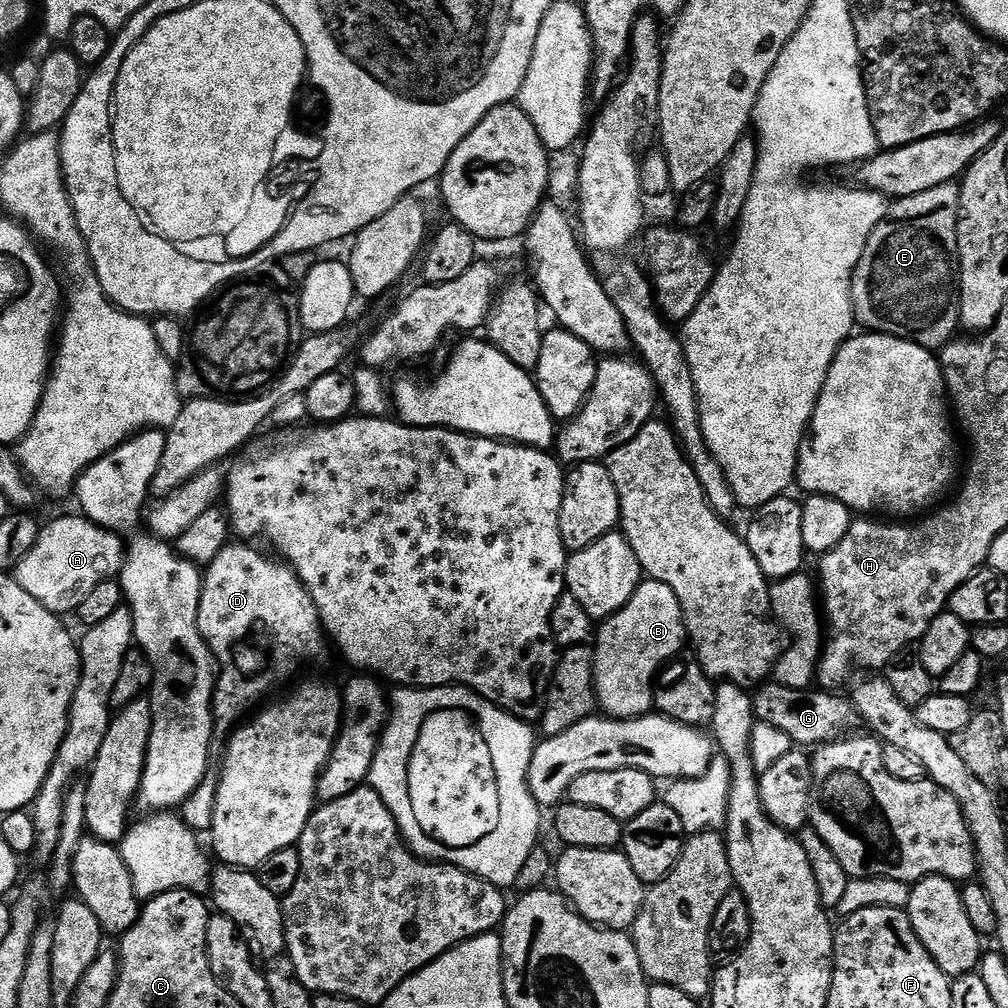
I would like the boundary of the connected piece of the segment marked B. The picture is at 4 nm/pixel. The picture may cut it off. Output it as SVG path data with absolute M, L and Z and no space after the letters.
M651 578L641 579L630 602L603 621L599 628L592 661L592 682L599 711L613 720L649 715L654 708L652 679L656 671L664 660L678 655L688 640L682 606L674 590Z

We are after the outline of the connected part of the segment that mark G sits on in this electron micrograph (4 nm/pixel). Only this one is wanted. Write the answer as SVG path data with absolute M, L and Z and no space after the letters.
M774 680L765 681L753 693L753 715L759 723L782 730L792 740L793 745L802 748L816 748L851 733L852 723L857 723L858 720L856 708L851 701L836 696L840 694L824 690L812 691L808 688L786 687Z

